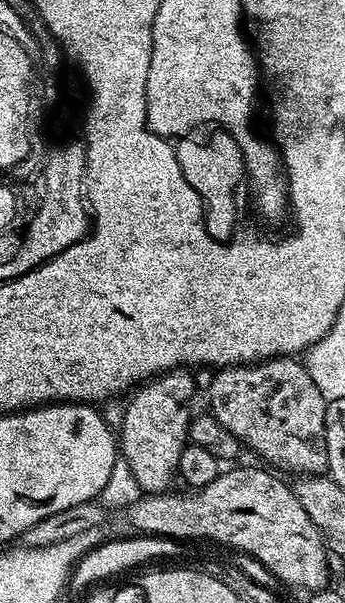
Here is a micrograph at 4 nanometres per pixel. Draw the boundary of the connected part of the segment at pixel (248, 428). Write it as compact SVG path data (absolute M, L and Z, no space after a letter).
M281 357L266 359L247 365L221 367L215 372L208 387L208 403L213 418L234 435L245 448L265 459L273 468L285 467L297 471L297 476L318 475L327 472L328 450L326 449L326 409L328 404L318 393L307 366L299 358Z

